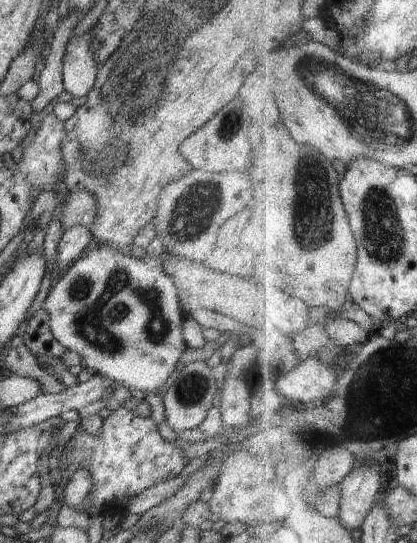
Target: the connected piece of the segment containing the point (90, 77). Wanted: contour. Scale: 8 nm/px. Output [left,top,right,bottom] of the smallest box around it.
[63,32,98,96]

